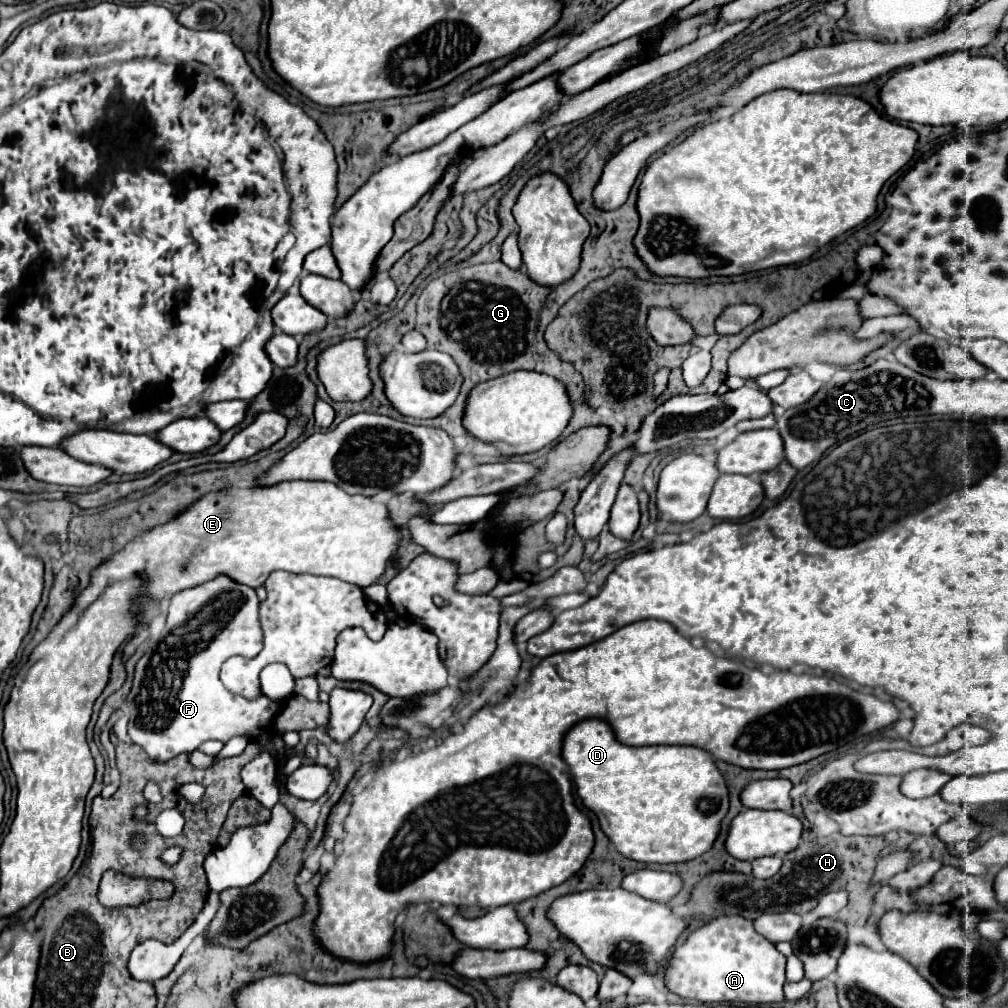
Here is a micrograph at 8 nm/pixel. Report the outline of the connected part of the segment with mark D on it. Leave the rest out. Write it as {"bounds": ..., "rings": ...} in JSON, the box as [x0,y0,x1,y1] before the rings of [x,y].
{"bounds":[561,718,729,864],"rings":[[[587,718],[569,728],[561,754],[581,802],[599,818],[601,830],[625,858],[645,864],[687,862],[713,846],[721,820],[729,810],[729,798],[725,780],[705,750],[693,746],[625,746],[615,738],[609,722]]]}

